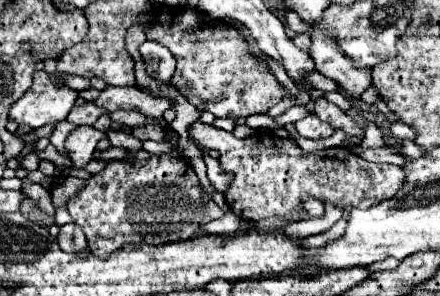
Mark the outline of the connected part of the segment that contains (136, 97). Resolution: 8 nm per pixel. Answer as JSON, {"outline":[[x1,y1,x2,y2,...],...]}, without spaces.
{"outline":[[108,85,100,91,94,103,110,113,118,109,126,109,126,111,140,111,146,117,156,117,156,119,162,117,166,109,174,107,172,99,162,95,152,95,148,91,142,91,136,85,130,85,130,87]]}

